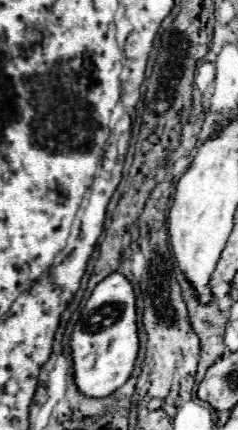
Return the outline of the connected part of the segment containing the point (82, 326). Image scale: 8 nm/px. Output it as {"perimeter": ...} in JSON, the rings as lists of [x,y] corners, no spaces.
{"perimeter":[[[110,273],[100,281],[76,321],[70,335],[74,383],[82,395],[102,399],[112,395],[130,377],[138,357],[136,297],[130,281],[122,273]]]}

